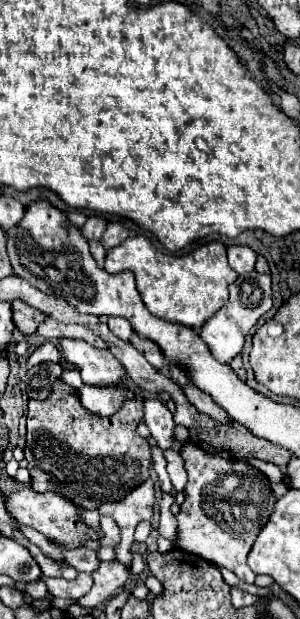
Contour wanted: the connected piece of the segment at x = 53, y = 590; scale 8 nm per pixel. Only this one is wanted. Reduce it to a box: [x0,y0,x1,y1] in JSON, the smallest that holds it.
[40,574,92,600]

